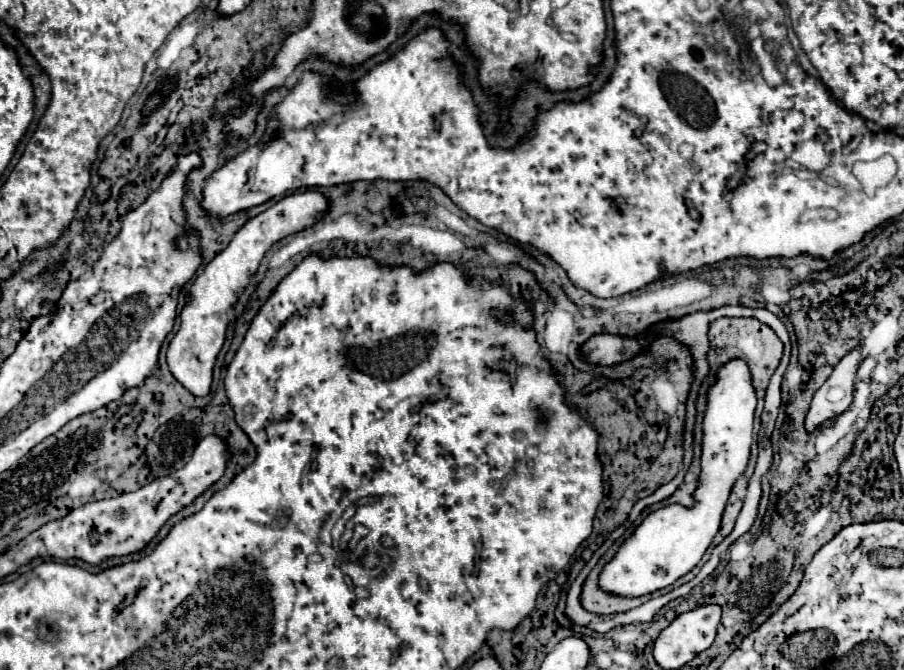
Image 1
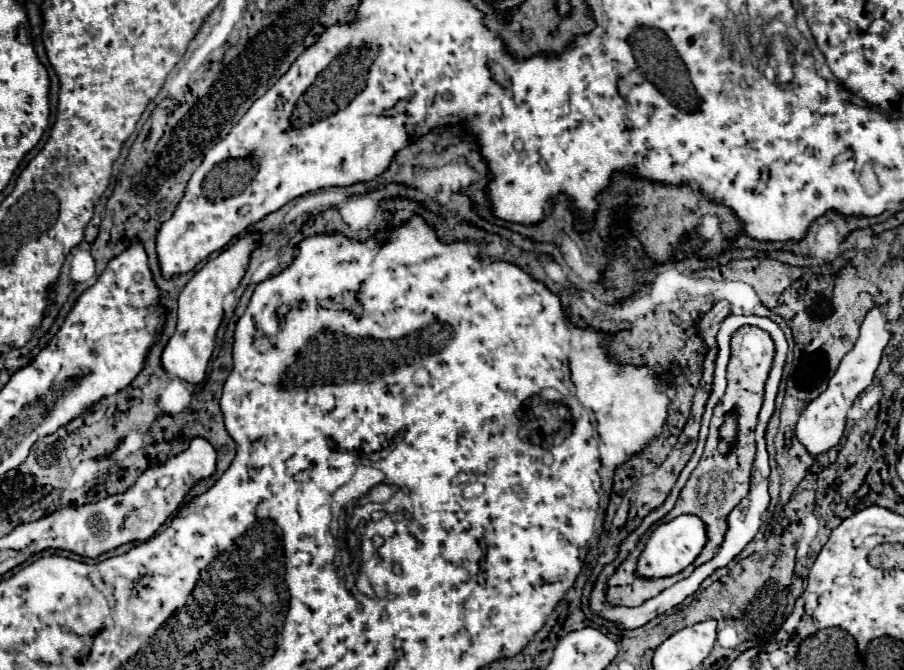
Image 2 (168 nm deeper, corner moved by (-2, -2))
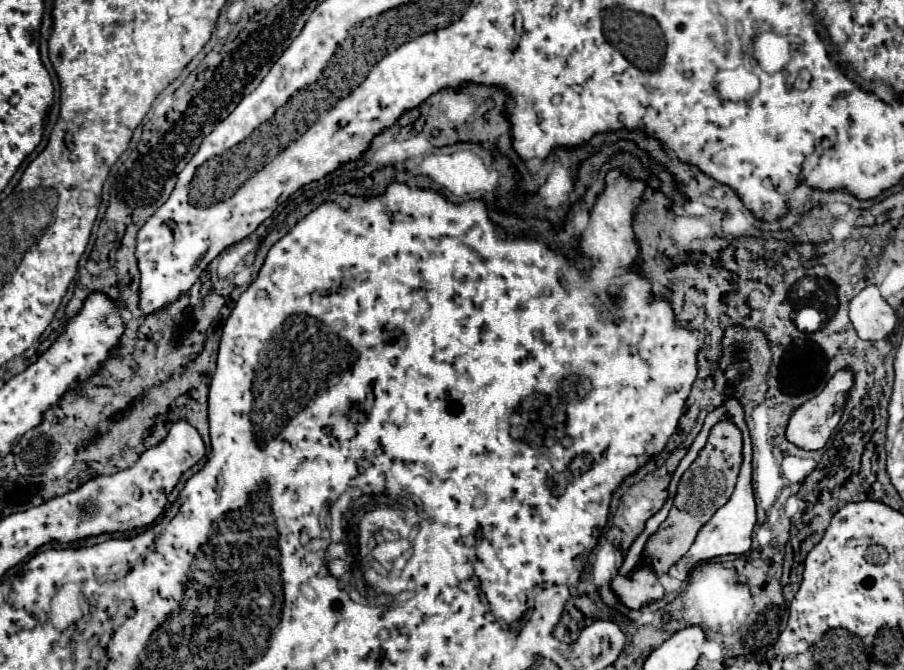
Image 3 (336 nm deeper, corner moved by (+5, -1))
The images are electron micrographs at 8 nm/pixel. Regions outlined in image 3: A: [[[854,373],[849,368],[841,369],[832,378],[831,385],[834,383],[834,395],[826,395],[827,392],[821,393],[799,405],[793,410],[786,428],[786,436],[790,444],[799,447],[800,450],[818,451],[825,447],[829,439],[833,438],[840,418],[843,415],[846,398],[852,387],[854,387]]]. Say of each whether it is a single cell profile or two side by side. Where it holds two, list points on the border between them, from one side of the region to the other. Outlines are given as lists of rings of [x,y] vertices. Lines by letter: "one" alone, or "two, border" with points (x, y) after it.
A: one

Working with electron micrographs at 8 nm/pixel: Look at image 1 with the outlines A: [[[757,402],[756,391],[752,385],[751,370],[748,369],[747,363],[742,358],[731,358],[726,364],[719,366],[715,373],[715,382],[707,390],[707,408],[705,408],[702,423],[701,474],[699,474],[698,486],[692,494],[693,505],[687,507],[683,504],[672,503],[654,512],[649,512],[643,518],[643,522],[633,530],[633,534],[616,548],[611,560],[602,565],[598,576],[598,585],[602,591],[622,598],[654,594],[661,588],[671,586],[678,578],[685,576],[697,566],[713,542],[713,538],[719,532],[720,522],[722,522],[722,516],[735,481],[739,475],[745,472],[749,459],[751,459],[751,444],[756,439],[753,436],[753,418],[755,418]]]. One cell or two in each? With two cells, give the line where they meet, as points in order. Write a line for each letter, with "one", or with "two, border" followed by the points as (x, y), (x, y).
A: one

